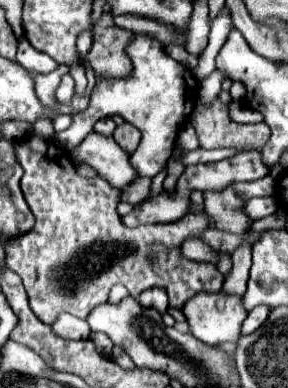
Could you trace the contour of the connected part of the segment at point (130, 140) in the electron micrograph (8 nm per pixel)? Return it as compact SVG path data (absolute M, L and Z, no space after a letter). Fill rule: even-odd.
M123 122L123 124L119 124L119 126L115 128L113 138L115 138L115 142L117 142L123 150L135 152L137 146L139 146L139 140L141 140L141 132L139 132L135 126Z

